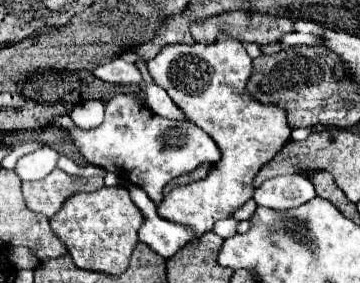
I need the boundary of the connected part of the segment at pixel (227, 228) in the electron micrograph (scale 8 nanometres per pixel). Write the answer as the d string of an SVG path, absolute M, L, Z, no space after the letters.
M229 217L229 219L221 219L221 221L217 221L215 227L213 227L213 231L215 231L219 237L227 239L227 237L231 237L231 235L237 233L235 227L237 227L237 221L235 221L233 217Z

